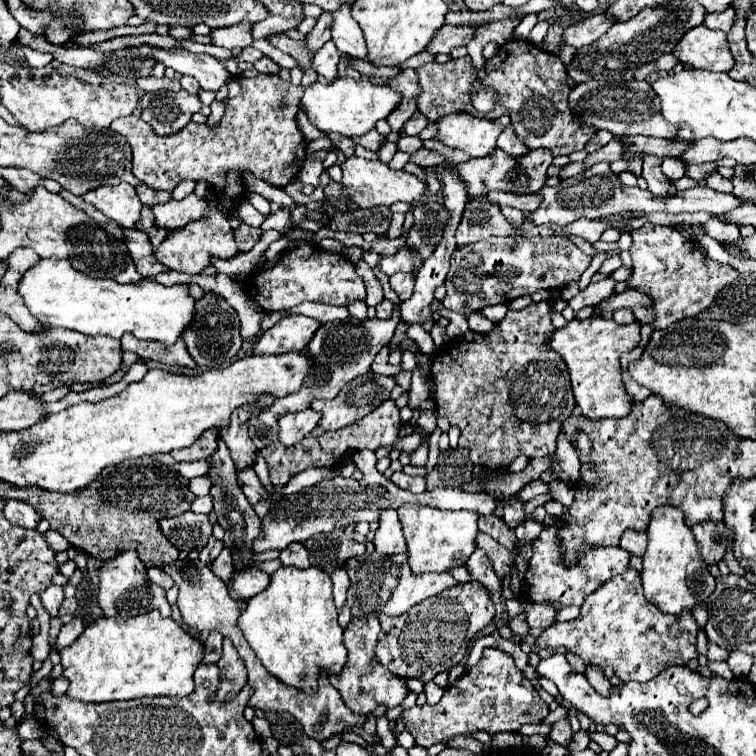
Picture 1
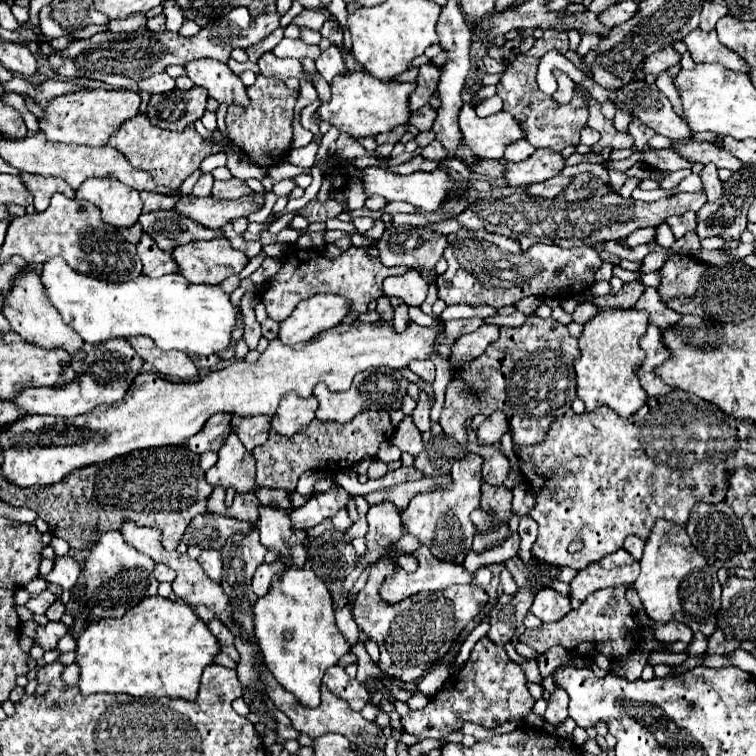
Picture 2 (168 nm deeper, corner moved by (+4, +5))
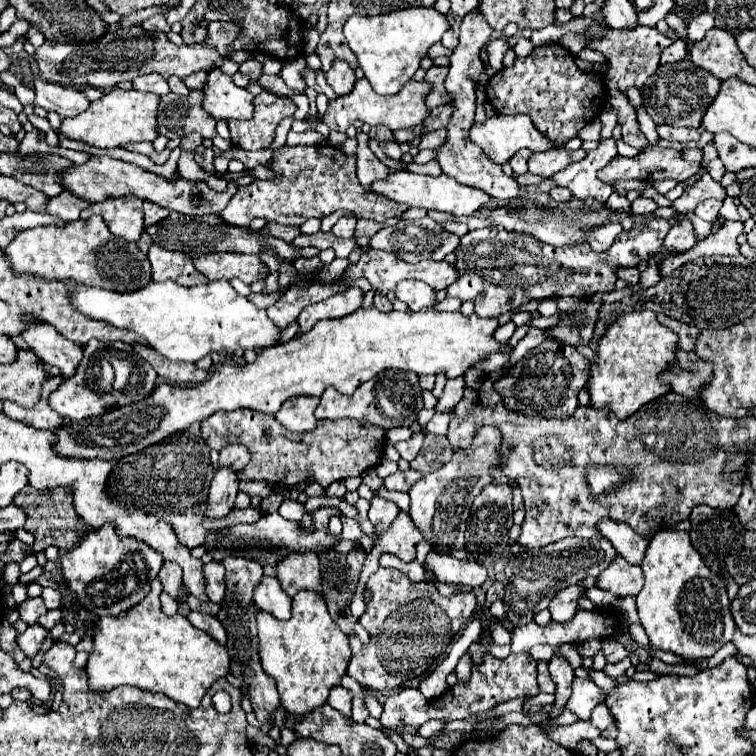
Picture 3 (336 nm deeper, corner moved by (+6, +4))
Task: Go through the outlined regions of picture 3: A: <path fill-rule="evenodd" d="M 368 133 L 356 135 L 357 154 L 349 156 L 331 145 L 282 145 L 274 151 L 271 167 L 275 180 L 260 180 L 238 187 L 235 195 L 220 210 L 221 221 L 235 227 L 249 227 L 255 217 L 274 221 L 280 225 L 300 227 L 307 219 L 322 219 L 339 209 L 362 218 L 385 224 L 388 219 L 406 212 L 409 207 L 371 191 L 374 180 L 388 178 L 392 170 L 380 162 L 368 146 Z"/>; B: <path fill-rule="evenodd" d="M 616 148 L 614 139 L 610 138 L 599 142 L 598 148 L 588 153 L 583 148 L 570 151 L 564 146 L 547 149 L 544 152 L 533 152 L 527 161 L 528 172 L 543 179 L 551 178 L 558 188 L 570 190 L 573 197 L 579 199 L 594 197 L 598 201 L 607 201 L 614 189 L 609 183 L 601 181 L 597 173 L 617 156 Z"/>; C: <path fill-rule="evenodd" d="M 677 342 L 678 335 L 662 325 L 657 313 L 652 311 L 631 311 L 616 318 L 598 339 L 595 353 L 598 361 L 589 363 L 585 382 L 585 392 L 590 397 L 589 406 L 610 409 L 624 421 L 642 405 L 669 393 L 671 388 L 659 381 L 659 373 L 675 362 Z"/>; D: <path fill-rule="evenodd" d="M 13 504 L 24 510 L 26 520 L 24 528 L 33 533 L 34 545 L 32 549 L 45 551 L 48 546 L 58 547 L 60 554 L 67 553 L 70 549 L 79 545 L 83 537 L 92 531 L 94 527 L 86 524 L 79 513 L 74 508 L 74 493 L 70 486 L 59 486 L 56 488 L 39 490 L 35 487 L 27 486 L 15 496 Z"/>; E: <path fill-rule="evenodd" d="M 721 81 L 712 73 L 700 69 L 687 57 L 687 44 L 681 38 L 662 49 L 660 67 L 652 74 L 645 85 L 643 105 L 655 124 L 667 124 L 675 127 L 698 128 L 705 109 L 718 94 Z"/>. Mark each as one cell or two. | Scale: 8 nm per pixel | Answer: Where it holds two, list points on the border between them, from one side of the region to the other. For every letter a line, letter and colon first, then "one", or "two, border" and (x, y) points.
A: two, border (355, 155), (355, 175), (357, 181), (365, 189), (370, 190)
B: two, border (587, 153), (583, 158), (571, 162), (565, 168), (556, 172), (551, 178)
C: one
D: one
E: two, border (687, 58), (673, 62), (660, 64)

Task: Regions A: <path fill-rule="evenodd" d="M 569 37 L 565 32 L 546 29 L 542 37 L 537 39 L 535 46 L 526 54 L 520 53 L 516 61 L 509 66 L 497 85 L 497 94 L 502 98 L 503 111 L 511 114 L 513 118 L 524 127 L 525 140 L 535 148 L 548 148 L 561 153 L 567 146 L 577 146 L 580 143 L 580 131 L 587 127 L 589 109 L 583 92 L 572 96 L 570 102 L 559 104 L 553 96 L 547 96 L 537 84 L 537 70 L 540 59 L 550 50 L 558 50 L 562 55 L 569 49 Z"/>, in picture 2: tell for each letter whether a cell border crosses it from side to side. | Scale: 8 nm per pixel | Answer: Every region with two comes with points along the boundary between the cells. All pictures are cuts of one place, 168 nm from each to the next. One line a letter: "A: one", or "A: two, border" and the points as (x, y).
A: one

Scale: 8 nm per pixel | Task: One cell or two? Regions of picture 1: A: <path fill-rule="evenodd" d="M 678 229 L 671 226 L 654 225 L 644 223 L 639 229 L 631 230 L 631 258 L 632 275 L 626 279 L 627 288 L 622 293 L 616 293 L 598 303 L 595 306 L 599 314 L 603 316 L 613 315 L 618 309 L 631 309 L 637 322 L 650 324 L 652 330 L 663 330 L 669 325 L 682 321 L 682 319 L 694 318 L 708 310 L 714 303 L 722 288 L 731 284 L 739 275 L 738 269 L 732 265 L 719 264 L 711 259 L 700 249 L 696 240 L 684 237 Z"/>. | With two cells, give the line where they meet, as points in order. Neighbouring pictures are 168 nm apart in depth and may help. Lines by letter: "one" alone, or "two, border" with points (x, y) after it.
A: two, border (627, 288), (643, 292), (652, 301), (652, 317), (648, 323)

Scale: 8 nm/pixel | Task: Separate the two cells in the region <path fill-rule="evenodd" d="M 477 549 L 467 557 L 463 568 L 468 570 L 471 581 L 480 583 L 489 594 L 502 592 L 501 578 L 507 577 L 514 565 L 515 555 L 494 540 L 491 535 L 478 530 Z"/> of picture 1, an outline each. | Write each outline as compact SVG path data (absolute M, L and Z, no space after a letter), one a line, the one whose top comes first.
M478 530L475 546L486 552L486 556L489 558L498 577L504 578L509 575L514 565L515 555L510 553L506 547L500 545L491 535L483 533L480 530Z
M480 548L475 549L472 555L467 557L467 561L463 563L463 568L468 570L471 581L480 583L489 594L496 595L496 593L502 592L502 580L495 573L493 565L491 565L484 550Z

